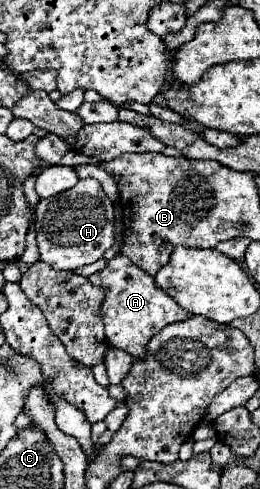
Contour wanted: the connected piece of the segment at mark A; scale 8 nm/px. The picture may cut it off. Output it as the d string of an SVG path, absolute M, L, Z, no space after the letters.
M115 255L107 261L107 267L93 273L89 277L93 285L105 285L107 295L101 307L101 317L105 323L105 335L113 347L119 347L133 355L135 359L143 359L147 351L147 341L159 333L163 327L191 319L191 313L181 309L163 289L155 287L155 281L149 273L131 263L131 259L123 255Z

